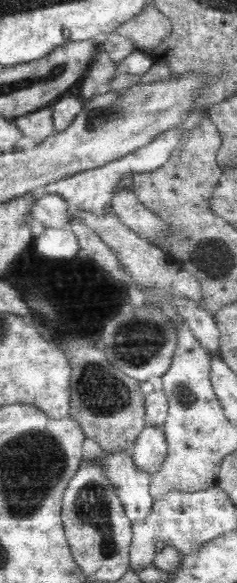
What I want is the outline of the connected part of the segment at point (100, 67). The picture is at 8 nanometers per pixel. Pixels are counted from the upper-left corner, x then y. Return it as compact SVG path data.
M102 48L97 49L94 61L76 89L80 98L87 102L96 96L96 92L115 78L116 67L112 58Z

